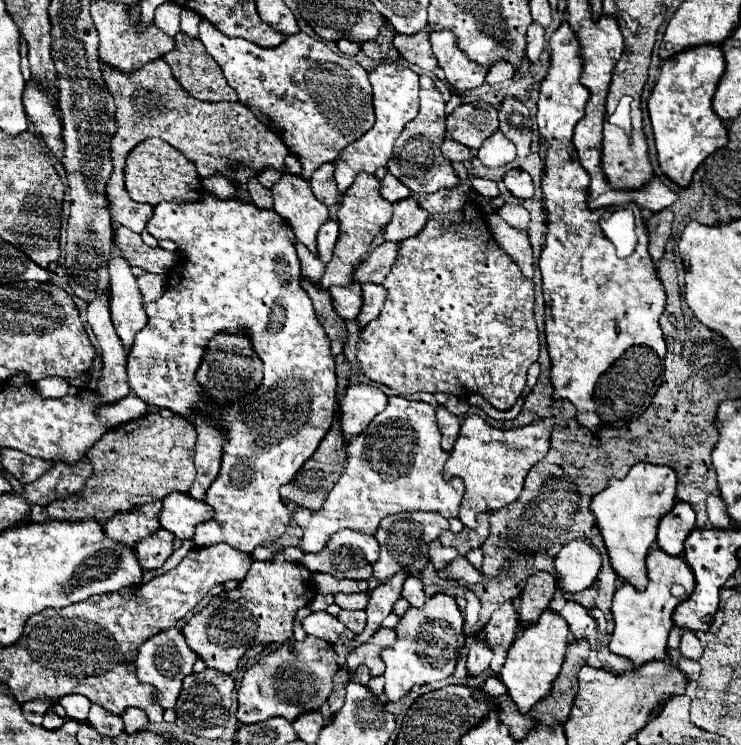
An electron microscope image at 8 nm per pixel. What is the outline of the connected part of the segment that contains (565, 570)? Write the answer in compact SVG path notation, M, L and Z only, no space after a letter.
M572 540L562 546L554 560L558 586L566 592L582 592L596 582L602 554L588 540Z

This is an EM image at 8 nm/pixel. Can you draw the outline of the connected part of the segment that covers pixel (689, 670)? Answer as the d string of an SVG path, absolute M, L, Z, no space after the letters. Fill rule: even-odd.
M682 658L682 660L678 662L678 670L680 670L684 676L688 676L688 680L690 680L690 682L692 682L692 680L696 680L696 678L698 678L698 674L700 674L700 666L698 666L698 662L688 660L688 658Z

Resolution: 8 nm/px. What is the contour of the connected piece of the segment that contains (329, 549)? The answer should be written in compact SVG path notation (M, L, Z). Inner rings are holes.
M340 530L336 532L328 544L316 552L316 554L304 554L302 564L310 572L328 572L334 578L350 578L350 580L370 580L372 578L372 566L378 560L378 540L374 536L366 536L364 532L354 530Z

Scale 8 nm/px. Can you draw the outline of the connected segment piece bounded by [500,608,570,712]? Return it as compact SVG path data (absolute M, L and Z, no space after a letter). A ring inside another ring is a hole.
M550 608L546 612L542 612L542 616L536 624L524 628L516 636L514 644L508 650L500 678L506 684L508 694L516 702L520 712L528 712L540 698L544 698L550 692L552 682L560 672L564 652L568 646L568 638L570 638L570 628L568 628L566 620Z

